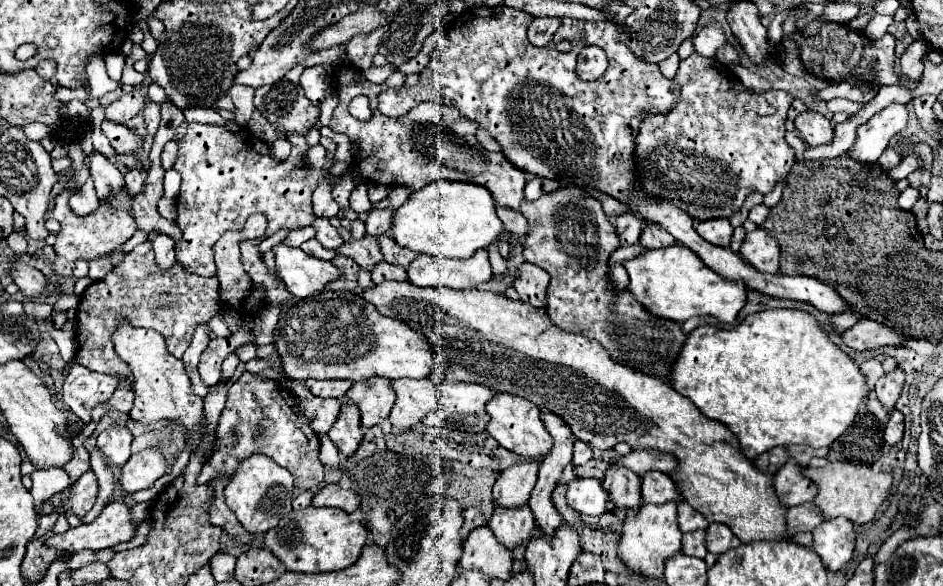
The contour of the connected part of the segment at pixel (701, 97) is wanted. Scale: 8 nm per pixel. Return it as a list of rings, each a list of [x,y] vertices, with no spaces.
[[[692,54],[680,62],[676,72],[680,82],[680,102],[666,114],[650,114],[636,138],[636,166],[640,172],[640,184],[644,190],[656,196],[664,196],[676,202],[684,212],[696,220],[730,218],[744,204],[744,198],[752,192],[768,194],[774,184],[782,180],[794,166],[794,150],[786,142],[786,112],[792,102],[792,94],[784,90],[768,90],[762,94],[746,90],[730,68],[714,58]]]

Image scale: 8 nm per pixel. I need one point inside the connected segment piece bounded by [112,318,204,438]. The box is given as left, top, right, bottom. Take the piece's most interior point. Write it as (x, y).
(162, 391)

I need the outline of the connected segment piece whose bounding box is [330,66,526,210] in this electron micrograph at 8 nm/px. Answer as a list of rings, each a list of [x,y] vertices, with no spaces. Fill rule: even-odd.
[[[340,66],[334,72],[334,88],[338,92],[338,106],[334,108],[334,116],[330,120],[330,128],[338,134],[348,136],[348,140],[356,146],[354,154],[354,172],[358,178],[366,178],[374,184],[384,186],[410,186],[412,190],[420,190],[434,180],[460,180],[474,182],[486,186],[500,206],[508,206],[518,210],[524,200],[524,184],[526,178],[522,170],[506,160],[502,152],[488,152],[476,146],[476,130],[478,124],[464,118],[452,106],[440,106],[434,102],[420,102],[406,116],[388,118],[376,110],[378,90],[386,90],[386,86],[398,86],[406,80],[406,74],[396,70],[386,82],[372,84],[360,68],[356,66]],[[364,94],[370,100],[372,118],[366,122],[356,120],[348,112],[348,104],[354,96]]]

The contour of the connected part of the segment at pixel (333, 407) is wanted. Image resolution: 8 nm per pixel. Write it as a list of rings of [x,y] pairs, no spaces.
[[[292,382],[292,386],[288,386],[288,388],[292,392],[294,406],[306,418],[310,418],[310,428],[316,434],[326,434],[330,430],[332,422],[336,422],[336,414],[340,412],[340,400],[314,396],[312,392],[306,390],[306,386],[302,382]]]

